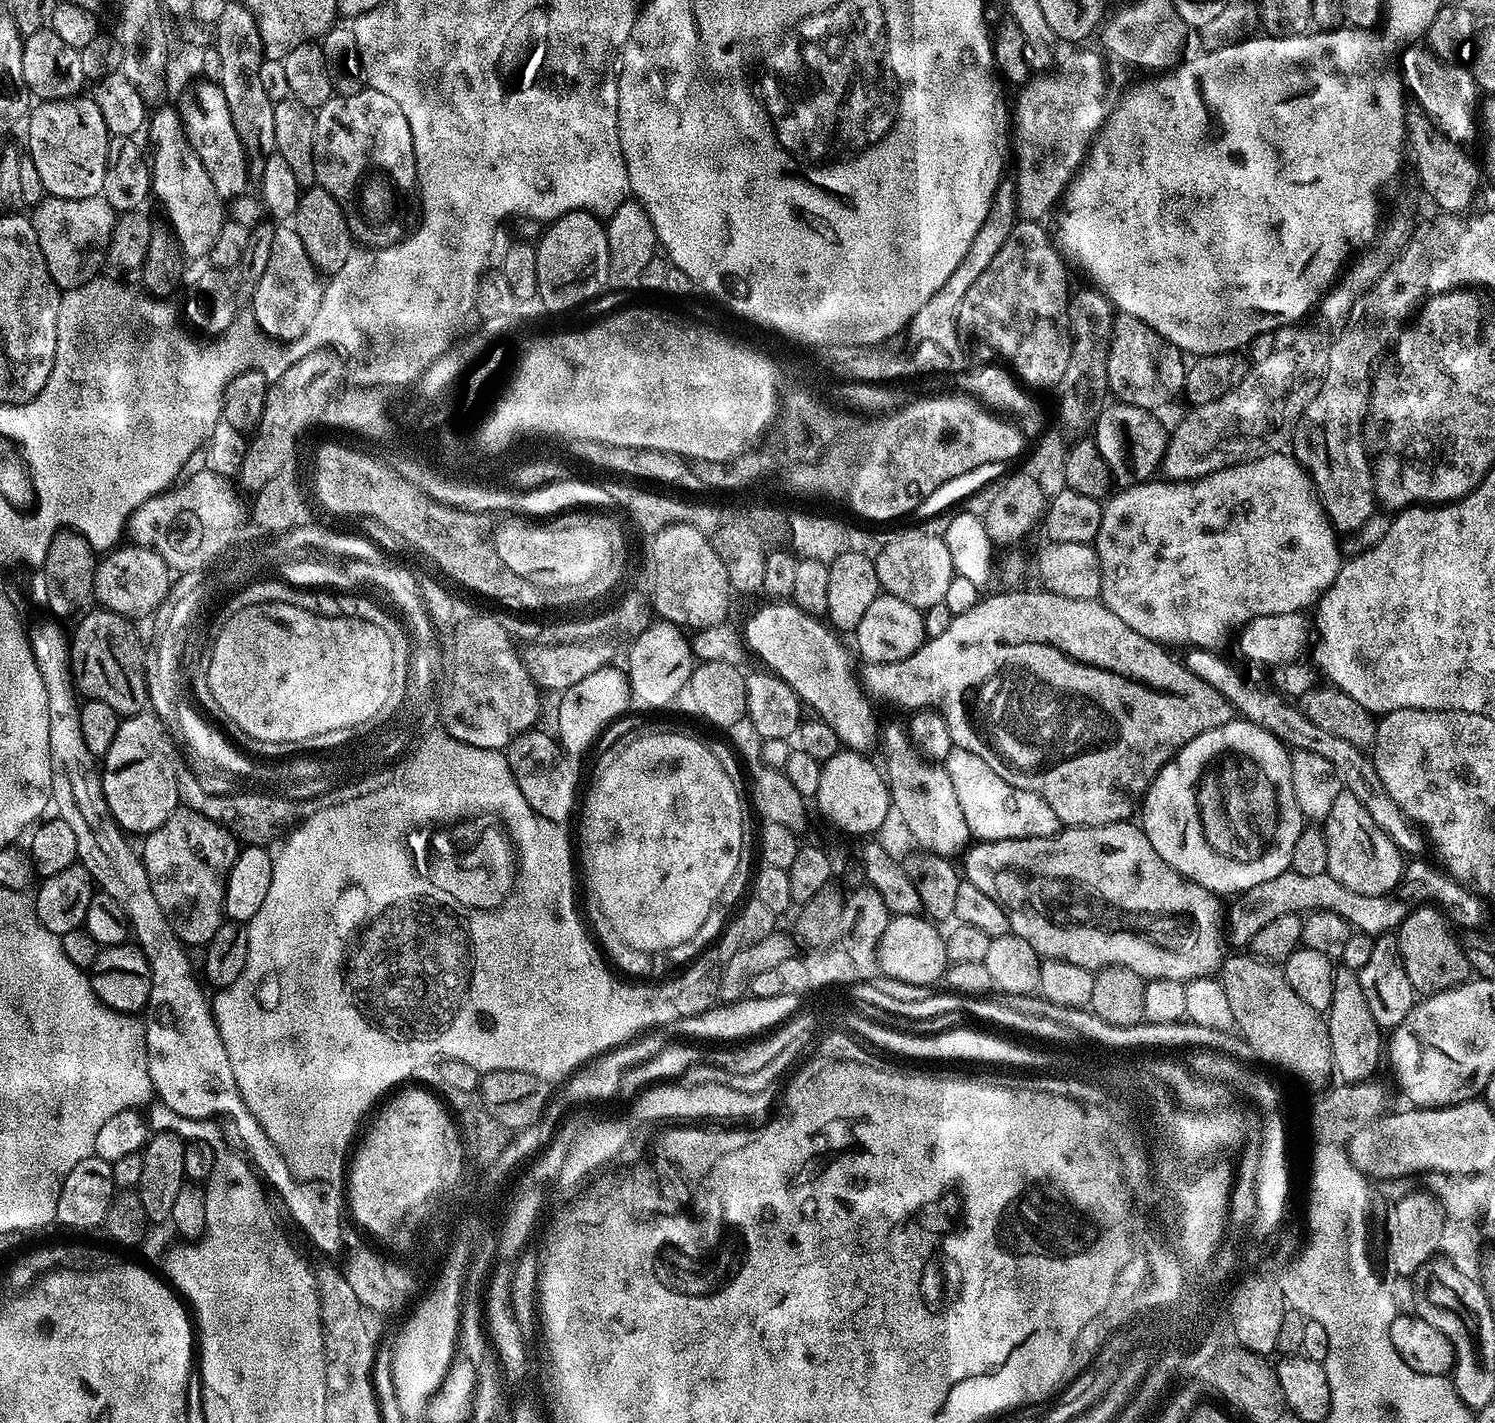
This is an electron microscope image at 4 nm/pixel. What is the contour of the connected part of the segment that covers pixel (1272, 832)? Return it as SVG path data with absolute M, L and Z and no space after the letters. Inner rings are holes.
M1234 718L1226 722L1226 726L1214 726L1214 730L1206 730L1206 734L1198 734L1198 738L1186 742L1186 746L1182 746L1182 750L1177 752L1170 762L1166 762L1166 766L1162 766L1159 774L1152 779L1148 793L1138 809L1138 823L1144 829L1146 838L1150 838L1150 846L1158 850L1158 858L1162 858L1162 862L1166 862L1174 870L1178 870L1178 874L1182 874L1187 880L1193 880L1198 886L1216 893L1221 898L1227 898L1231 892L1244 893L1252 886L1261 885L1262 882L1291 869L1294 842L1298 842L1298 834L1302 834L1306 826L1302 810L1298 810L1298 798L1294 798L1294 778L1290 778L1291 761L1292 757L1285 744L1274 738L1270 730L1254 722Z

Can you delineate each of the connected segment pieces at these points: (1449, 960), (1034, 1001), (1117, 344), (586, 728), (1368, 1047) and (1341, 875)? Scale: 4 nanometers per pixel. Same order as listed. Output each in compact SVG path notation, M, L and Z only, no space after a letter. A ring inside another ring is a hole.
M1435 906L1413 907L1400 924L1400 957L1406 966L1406 978L1410 978L1417 993L1432 996L1436 992L1456 988L1469 979L1468 959L1461 941L1451 930L1449 919Z
M1010 993L1003 997L1002 1002L1010 1010L1017 1011L1020 1014L1040 1012L1040 1016L1052 1016L1052 1020L1068 1020L1068 1024L1072 1024L1072 1028L1084 1028L1084 1032L1092 1032L1092 1036L1100 1036L1100 1040L1116 1040L1116 1044L1192 1044L1192 1040L1196 1040L1196 1044L1214 1047L1224 1053L1238 1054L1241 1061L1247 1062L1247 1060L1253 1059L1250 1046L1244 1041L1243 1036L1235 1031L1210 1030L1210 1026L1198 1026L1184 1020L1166 1022L1165 1024L1141 1022L1134 1026L1110 1026L1110 1022L1102 1022L1102 1018L1098 1018L1088 1008L1058 1006L1054 1002L1045 1000L1039 994Z
M1120 314L1112 321L1112 341L1106 374L1109 393L1119 403L1145 410L1160 410L1156 408L1166 407L1179 392L1185 391L1186 356L1170 341L1162 338L1162 334L1146 326L1146 322Z
M602 666L594 673L589 674L574 686L561 691L560 705L556 708L556 726L554 729L558 735L558 743L569 757L580 756L600 736L600 731L607 726L611 720L616 720L628 704L633 703L632 691L628 685L627 675L616 668Z
M1340 966L1335 969L1334 998L1326 1013L1326 1023L1332 1043L1332 1060L1337 1073L1352 1082L1368 1082L1373 1079L1376 1067L1382 1060L1382 1029L1380 1023L1370 1014L1366 1006L1366 994L1362 994L1362 982L1351 967Z
M1341 790L1338 798L1334 798L1334 806L1330 806L1330 814L1322 821L1322 827L1326 840L1327 873L1342 886L1357 894L1376 896L1387 896L1395 889L1404 872L1405 857L1352 792Z

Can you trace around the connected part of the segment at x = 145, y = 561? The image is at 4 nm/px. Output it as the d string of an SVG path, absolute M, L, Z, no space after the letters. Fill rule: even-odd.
M135 546L117 547L109 551L96 565L92 594L101 609L119 616L127 616L133 622L139 622L143 616L151 617L157 612L166 598L170 587L170 569L165 560L153 548Z

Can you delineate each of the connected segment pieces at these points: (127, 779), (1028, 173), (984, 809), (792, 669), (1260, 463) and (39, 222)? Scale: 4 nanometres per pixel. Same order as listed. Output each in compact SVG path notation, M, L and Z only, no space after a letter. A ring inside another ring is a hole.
M152 710L121 719L118 734L114 734L110 750L102 757L100 778L110 814L125 833L158 830L181 807L178 778L174 778L177 761L172 757L171 742L164 724Z
M1059 40L1054 48L1055 62L1053 64L1051 72L1047 73L1035 73L1032 77L1029 77L1027 83L1019 87L1019 92L1016 100L1013 99L1012 109L1010 112L1010 148L1012 156L1016 158L1016 173L1014 173L1014 179L1016 182L1016 211L1020 220L1035 220L1041 221L1045 219L1044 216L1057 205L1057 202L1061 199L1067 184L1072 179L1074 171L1080 167L1084 161L1084 157L1087 155L1087 151L1091 145L1091 142L1097 132L1099 132L1101 125L1107 120L1107 116L1110 111L1110 103L1108 104L1108 88L1106 86L1106 76L1104 74L1104 64L1100 58L1101 53L1098 53L1084 48L1088 46L1079 46L1073 40Z
M953 746L942 766L950 774L950 782L954 782L954 794L958 794L966 826L970 826L977 841L1042 838L1055 836L1061 831L1060 819L1054 810L1050 810L1050 806L1046 806L1042 797L1030 790L1010 786L1006 778L998 778L998 774L994 774L994 770L990 770L990 766L978 758L978 754L970 754L970 750Z
M768 602L765 608L760 608L748 620L748 625L743 625L742 633L751 649L761 660L767 671L775 672L777 676L789 684L796 691L805 705L813 708L819 719L825 720L834 734L838 734L841 745L849 752L871 753L871 748L881 743L882 724L876 721L876 712L873 701L867 692L864 691L857 673L852 672L852 664L848 658L848 652L840 645L841 637L823 619L808 616L803 610L797 608L791 602Z
M1275 452L1257 460L1223 468L1209 476L1199 476L1196 480L1153 478L1147 482L1133 482L1113 491L1102 504L1102 526L1098 526L1094 541L1102 574L1099 599L1110 610L1114 610L1114 614L1118 614L1118 618L1122 618L1122 622L1126 622L1130 630L1138 630L1142 638L1150 638L1156 644L1185 644L1185 649L1188 650L1220 650L1227 642L1231 628L1240 630L1259 616L1304 612L1311 604L1313 607L1334 582L1342 563L1342 548L1338 540L1336 544L1336 536L1338 537L1337 529L1333 528L1332 521L1320 505L1320 495L1312 484L1312 477L1292 454Z
M45 195L44 201L30 212L30 219L34 226L34 234L38 234L38 246L42 250L42 258L46 258L46 266L50 270L50 278L62 290L77 288L86 282L95 280L101 275L105 267L108 247L112 231L116 225L117 212L112 209L110 202L104 200L103 195L90 198L58 198Z

